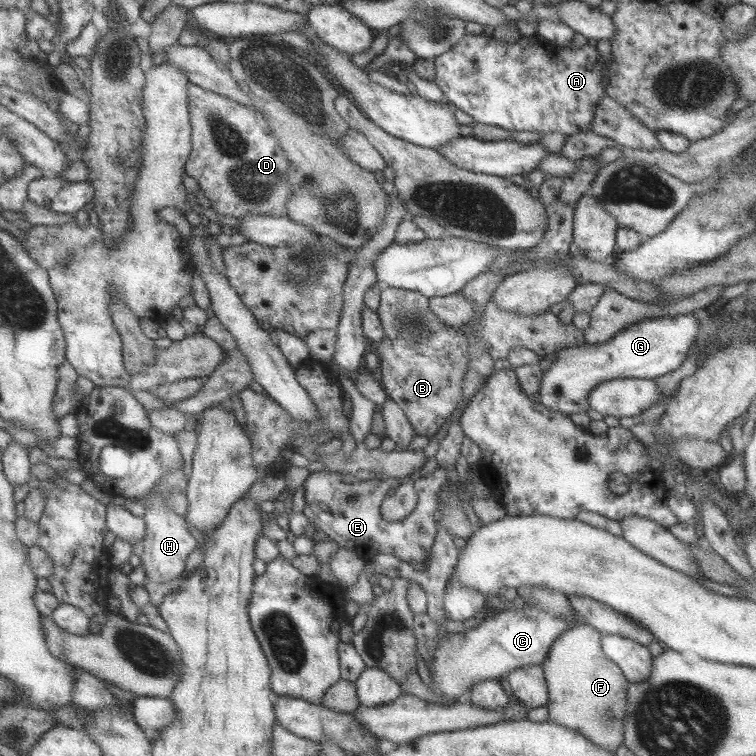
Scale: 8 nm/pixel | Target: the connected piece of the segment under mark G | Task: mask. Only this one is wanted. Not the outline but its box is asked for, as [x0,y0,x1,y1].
[538,311,703,414]

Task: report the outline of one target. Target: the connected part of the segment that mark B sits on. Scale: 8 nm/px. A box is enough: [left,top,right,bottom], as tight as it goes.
[372,285,471,438]

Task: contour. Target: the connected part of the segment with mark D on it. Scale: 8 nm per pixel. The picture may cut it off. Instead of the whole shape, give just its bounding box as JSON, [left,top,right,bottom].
[187,84,294,219]

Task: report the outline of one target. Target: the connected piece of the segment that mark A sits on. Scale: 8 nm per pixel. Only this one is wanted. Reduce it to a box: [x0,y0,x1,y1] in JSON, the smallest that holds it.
[432,33,609,137]

